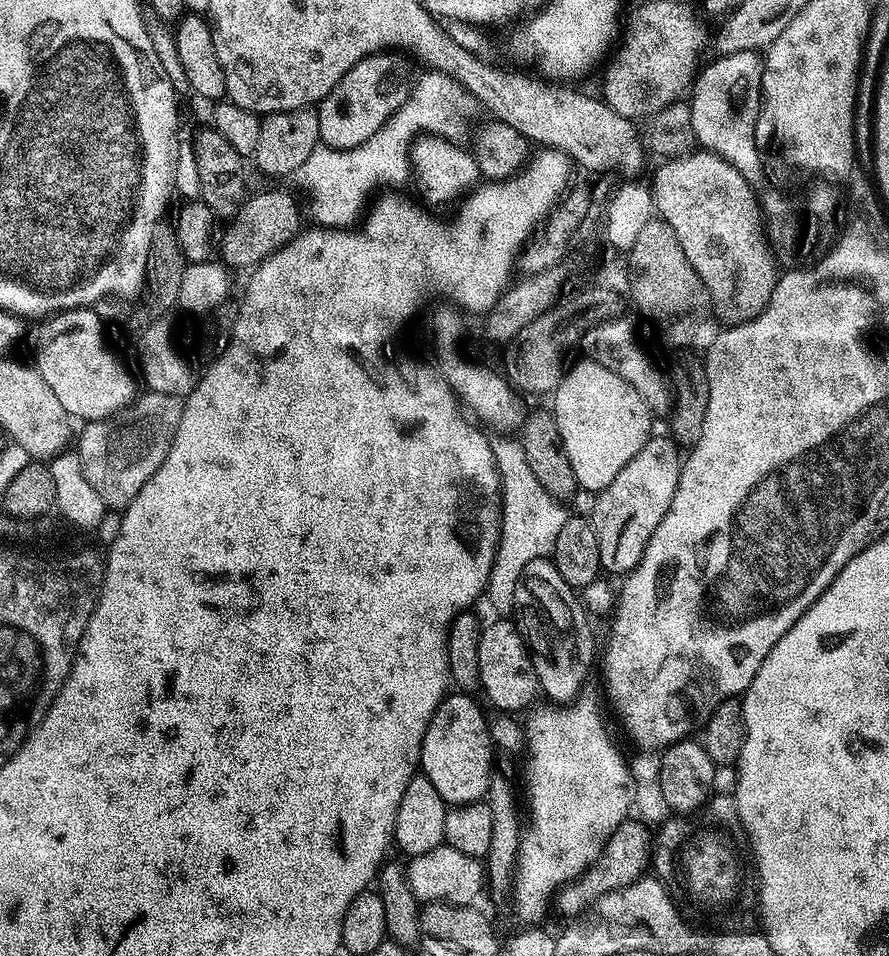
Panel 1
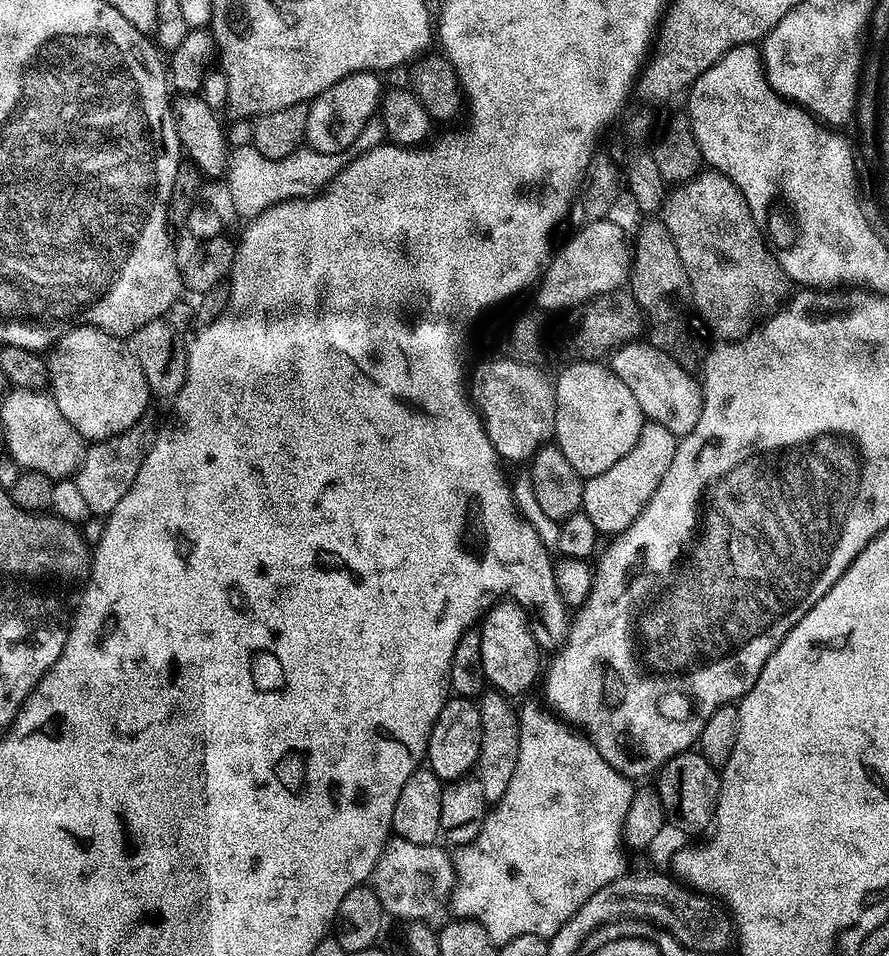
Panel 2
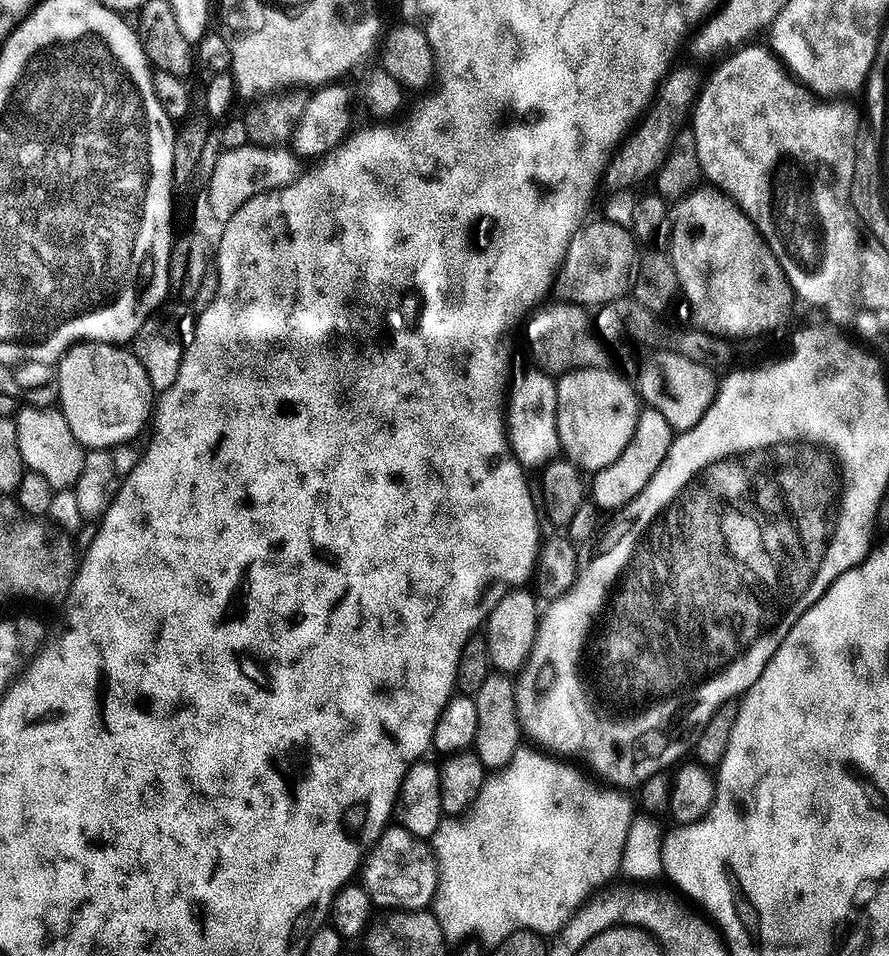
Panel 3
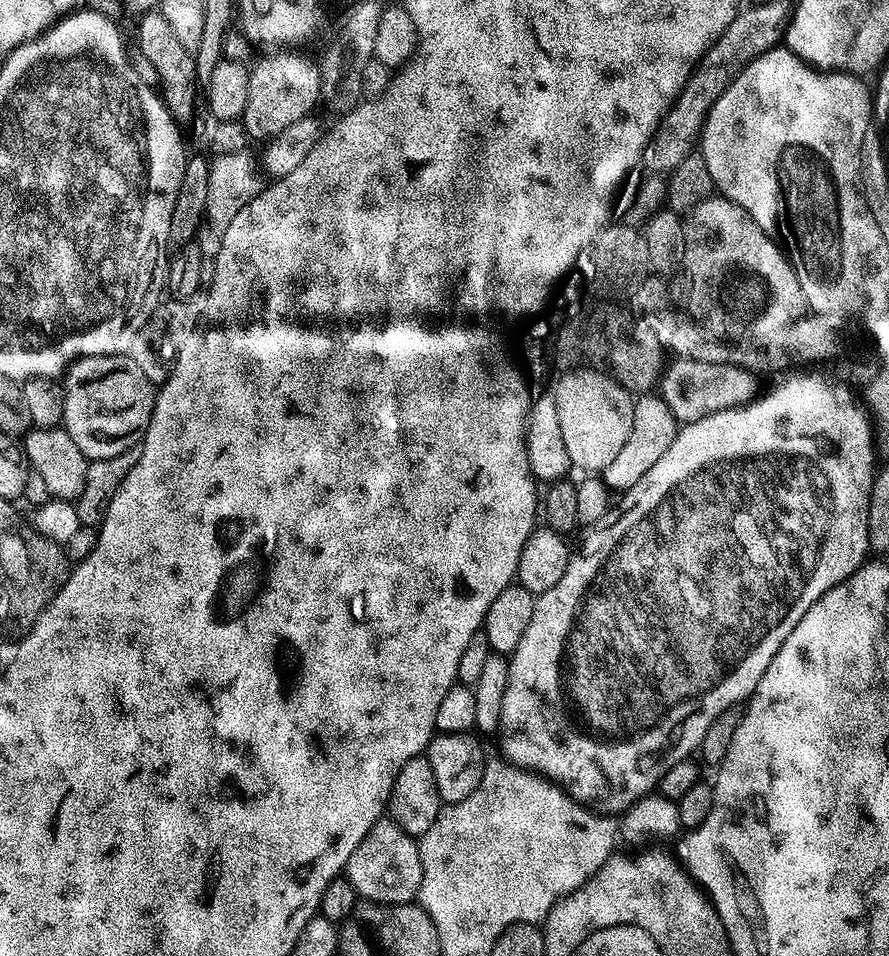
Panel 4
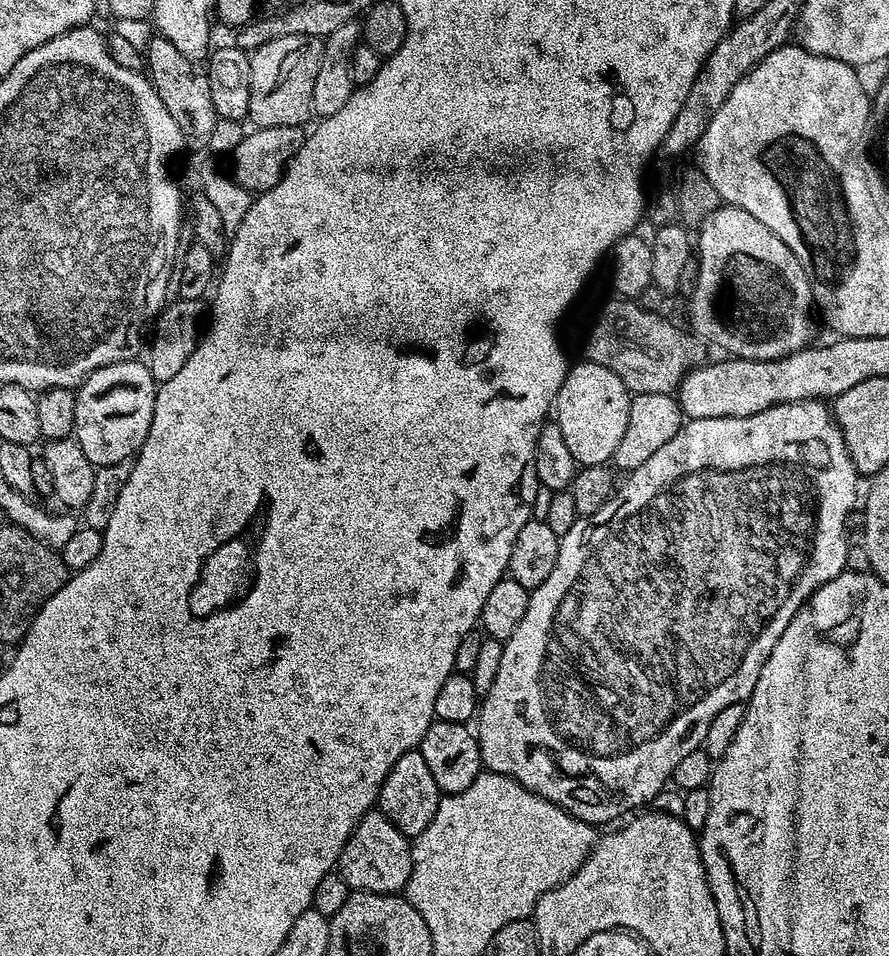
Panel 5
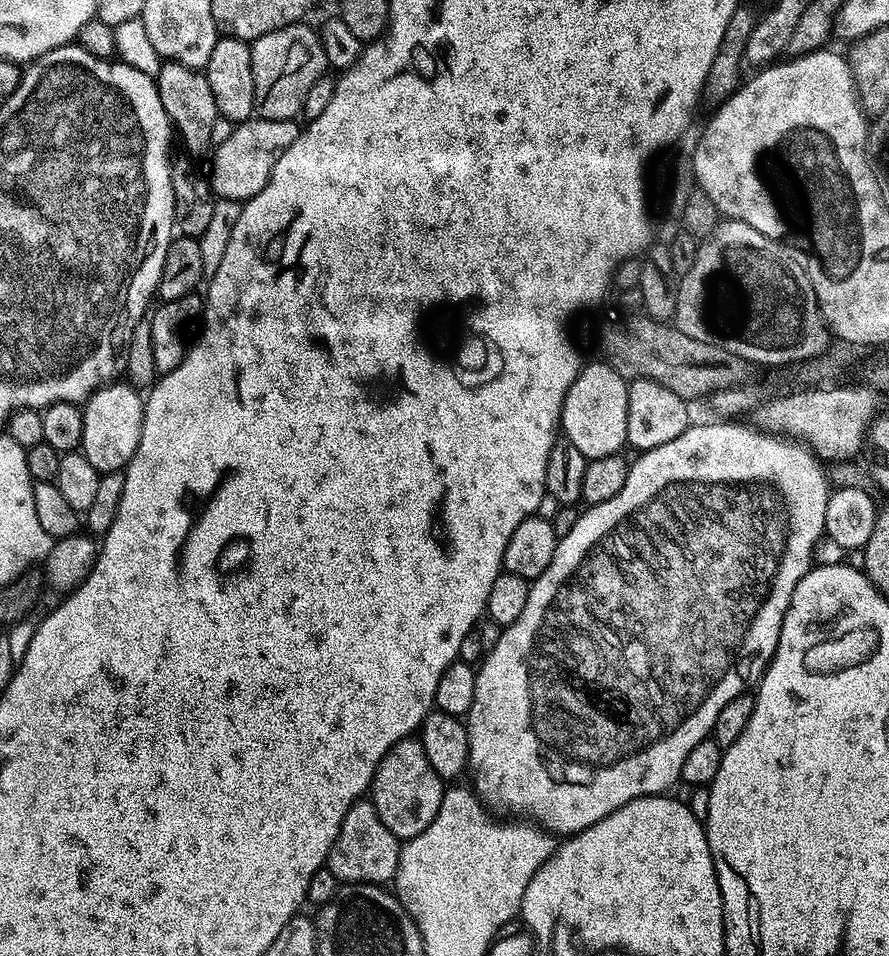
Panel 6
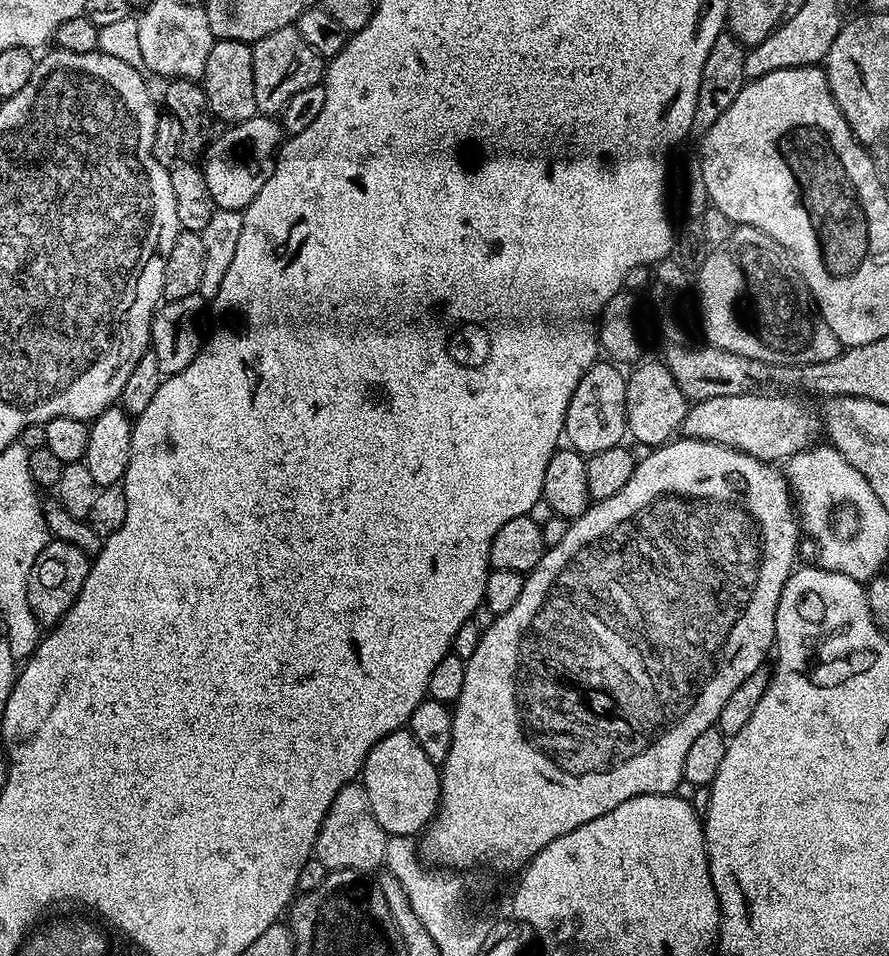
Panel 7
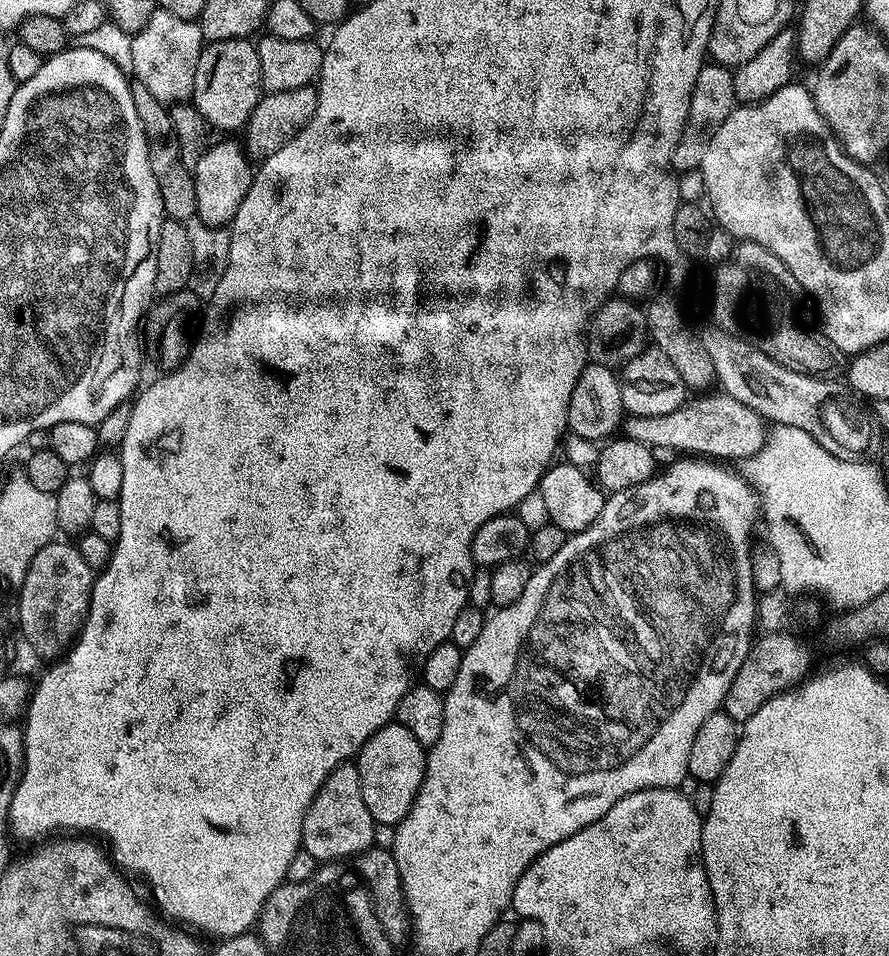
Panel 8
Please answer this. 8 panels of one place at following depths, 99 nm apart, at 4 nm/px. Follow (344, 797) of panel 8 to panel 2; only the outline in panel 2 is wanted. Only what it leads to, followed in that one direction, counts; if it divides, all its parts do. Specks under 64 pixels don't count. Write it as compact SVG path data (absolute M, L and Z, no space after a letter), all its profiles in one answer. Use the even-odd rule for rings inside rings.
M399 838L389 839L388 845L376 863L372 874L371 887L375 888L389 917L397 916L407 922L424 922L452 898L456 882L456 865L436 844L406 842Z

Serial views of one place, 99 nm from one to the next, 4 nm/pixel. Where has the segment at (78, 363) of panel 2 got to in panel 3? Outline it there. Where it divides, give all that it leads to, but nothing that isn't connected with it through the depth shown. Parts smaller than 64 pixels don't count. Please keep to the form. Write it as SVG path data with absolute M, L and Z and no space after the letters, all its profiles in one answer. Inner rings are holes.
M86 340L73 343L72 347L60 357L56 369L56 384L60 387L58 407L66 418L74 438L85 449L112 448L115 444L135 441L140 431L154 416L153 377L144 369L142 362L127 347L119 344L104 344L101 340Z

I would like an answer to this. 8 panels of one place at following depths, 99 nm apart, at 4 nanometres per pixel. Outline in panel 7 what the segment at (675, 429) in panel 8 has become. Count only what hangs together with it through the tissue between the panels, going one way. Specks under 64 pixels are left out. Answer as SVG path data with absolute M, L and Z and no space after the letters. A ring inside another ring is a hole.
M755 391L743 392L737 396L723 396L722 398L706 398L695 401L689 407L684 427L682 429L685 437L693 440L709 440L715 444L721 444L727 448L733 448L739 452L750 454L759 460L769 462L784 462L788 457L805 452L813 447L818 438L822 436L821 417L811 412L804 404L799 404L797 397L792 394L776 394L780 396L756 396Z

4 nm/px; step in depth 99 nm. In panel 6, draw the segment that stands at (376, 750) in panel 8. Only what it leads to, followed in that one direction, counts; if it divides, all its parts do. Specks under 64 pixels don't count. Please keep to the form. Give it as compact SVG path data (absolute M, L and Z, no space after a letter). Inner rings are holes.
M409 738L398 741L382 758L372 779L370 799L378 810L378 818L386 822L386 830L390 830L390 834L394 834L403 842L422 834L422 830L426 830L426 826L434 822L434 814L438 814L438 806L442 806L445 787L445 781L441 780L434 766L430 766L430 758L426 758L426 750L420 745L419 739Z

